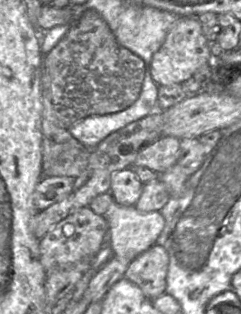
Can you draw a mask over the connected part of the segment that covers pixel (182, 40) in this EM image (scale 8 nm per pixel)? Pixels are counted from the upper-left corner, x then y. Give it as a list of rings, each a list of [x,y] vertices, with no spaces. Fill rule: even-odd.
[[[179,17],[168,31],[165,40],[151,61],[151,74],[160,86],[182,84],[190,79],[200,68],[212,64],[211,43],[205,37],[201,24],[194,17]]]

